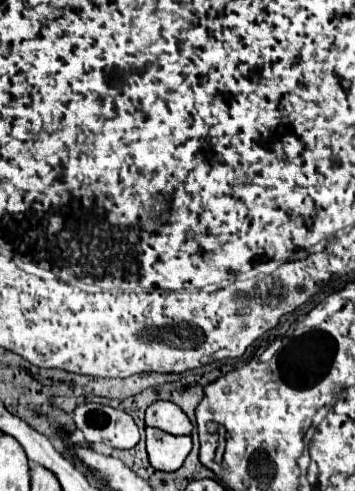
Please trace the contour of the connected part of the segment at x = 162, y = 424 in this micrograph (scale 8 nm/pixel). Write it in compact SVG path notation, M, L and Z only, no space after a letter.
M154 401L146 409L146 425L172 435L190 435L194 425L174 401Z

